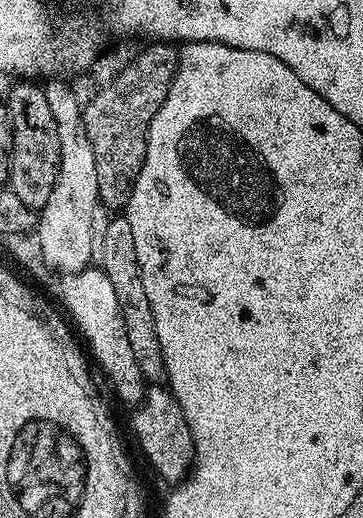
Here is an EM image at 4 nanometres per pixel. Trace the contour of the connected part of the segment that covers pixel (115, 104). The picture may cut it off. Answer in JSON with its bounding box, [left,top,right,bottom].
[82,41,180,213]

